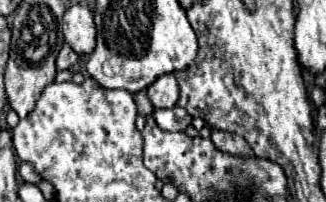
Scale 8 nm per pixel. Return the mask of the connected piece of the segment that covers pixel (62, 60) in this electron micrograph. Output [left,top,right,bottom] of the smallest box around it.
[56,45,78,71]

